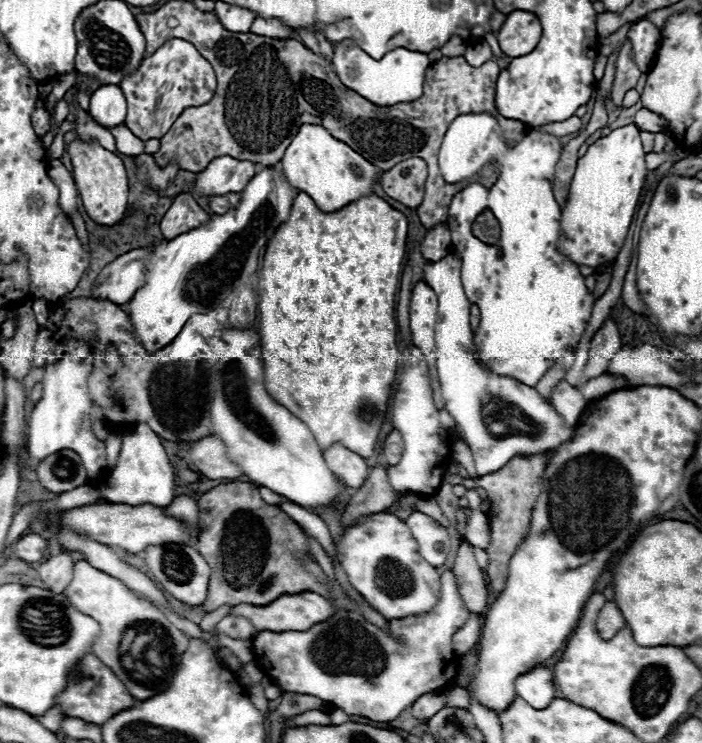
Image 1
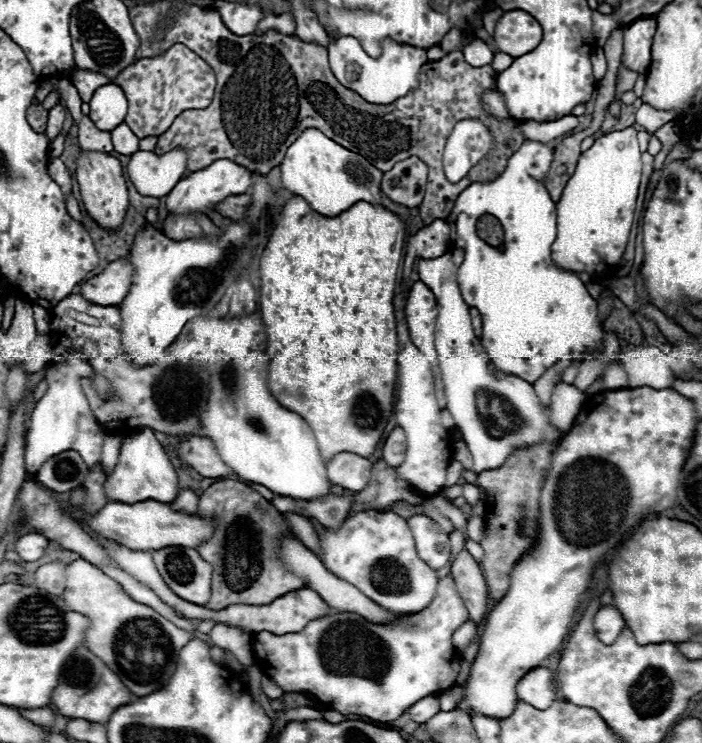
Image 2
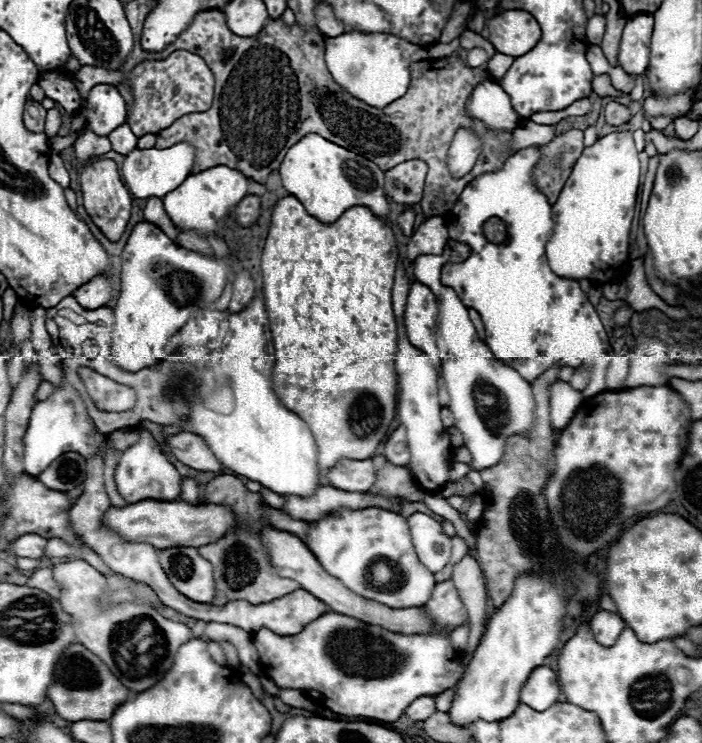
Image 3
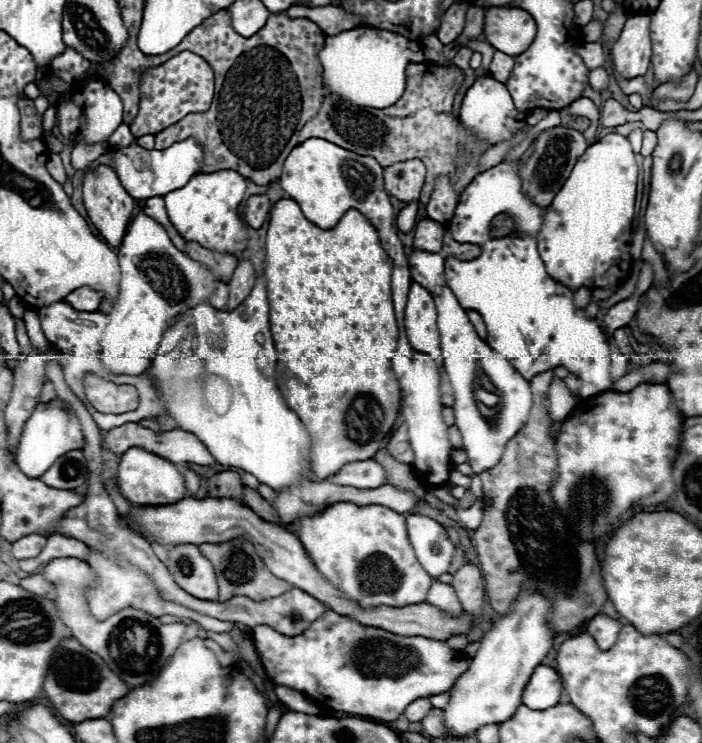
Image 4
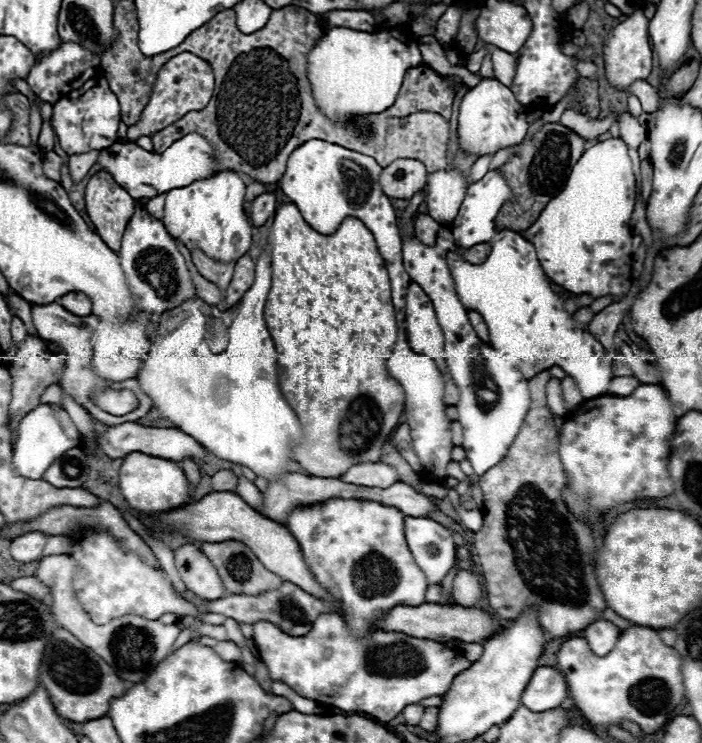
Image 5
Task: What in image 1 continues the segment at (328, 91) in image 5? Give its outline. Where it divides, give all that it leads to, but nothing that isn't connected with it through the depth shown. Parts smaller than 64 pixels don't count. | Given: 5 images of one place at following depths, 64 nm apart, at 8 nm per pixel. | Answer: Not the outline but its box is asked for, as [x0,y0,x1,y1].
[334,40,430,106]

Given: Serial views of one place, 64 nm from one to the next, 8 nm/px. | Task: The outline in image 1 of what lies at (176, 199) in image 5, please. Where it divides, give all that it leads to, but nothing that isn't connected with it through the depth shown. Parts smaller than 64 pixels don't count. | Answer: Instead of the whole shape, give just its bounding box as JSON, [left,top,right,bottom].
[182,156,258,196]

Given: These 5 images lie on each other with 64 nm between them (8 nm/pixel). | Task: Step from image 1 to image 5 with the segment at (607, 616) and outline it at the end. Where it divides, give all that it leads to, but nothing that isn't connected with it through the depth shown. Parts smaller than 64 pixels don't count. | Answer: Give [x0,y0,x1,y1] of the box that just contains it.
[584,618,620,656]

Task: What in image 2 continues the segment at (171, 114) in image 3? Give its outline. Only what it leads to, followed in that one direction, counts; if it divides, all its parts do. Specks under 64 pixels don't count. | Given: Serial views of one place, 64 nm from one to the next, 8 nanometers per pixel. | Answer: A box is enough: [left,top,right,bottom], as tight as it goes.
[72,44,216,138]

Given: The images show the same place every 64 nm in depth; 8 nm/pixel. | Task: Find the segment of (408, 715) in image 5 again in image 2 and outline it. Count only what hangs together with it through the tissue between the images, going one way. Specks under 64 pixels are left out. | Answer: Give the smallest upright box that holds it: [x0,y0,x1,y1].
[408,696,440,722]

